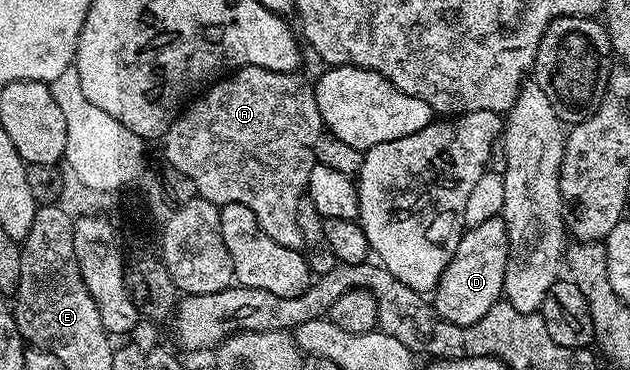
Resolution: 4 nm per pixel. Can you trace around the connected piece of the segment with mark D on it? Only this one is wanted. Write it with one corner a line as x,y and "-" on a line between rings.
501,217
463,230
456,253
452,261
448,261
438,286
432,292
432,306
439,317
452,325
472,325
480,321
480,317
503,298
502,286
509,256
508,229

